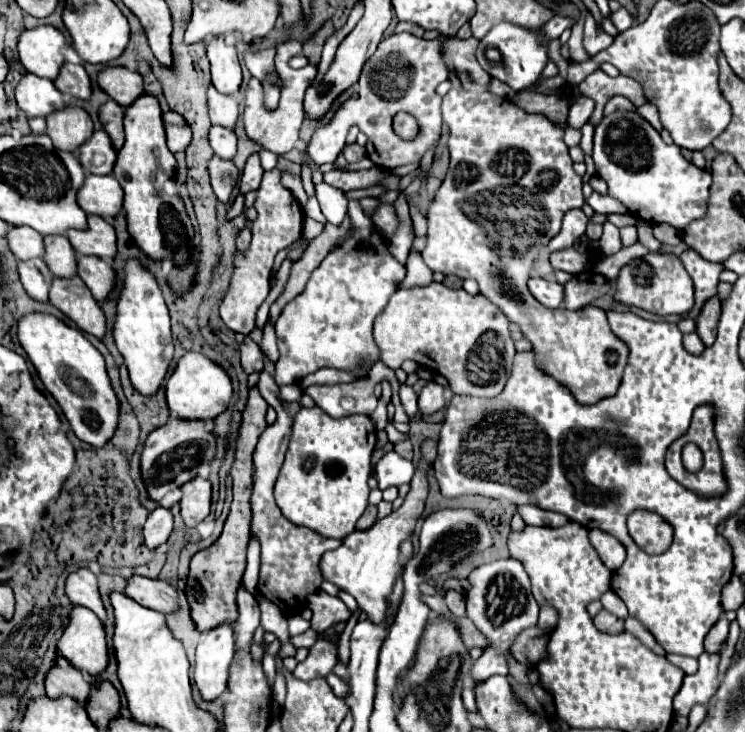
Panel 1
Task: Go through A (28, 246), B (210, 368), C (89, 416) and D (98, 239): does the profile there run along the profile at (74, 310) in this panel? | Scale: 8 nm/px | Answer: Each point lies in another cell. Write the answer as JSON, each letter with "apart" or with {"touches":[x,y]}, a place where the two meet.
{"A":"apart","B":"apart","C":{"touches":[78,329]},"D":"apart"}

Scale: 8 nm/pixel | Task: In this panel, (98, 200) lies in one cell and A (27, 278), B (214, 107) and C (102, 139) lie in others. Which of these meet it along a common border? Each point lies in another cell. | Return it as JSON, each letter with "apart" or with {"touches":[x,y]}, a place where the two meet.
{"A":"apart","B":"apart","C":{"touches":[97,174]}}

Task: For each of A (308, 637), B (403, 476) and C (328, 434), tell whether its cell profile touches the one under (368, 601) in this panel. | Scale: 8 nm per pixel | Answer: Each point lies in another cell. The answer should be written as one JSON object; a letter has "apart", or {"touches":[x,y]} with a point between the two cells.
{"A":"apart","B":{"touches":[413,475]},"C":{"touches":[348,532]}}

